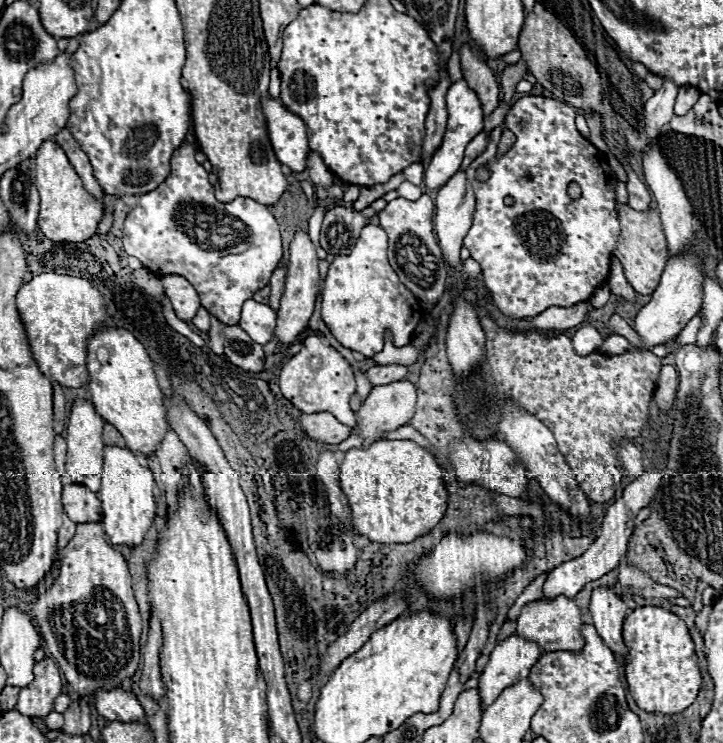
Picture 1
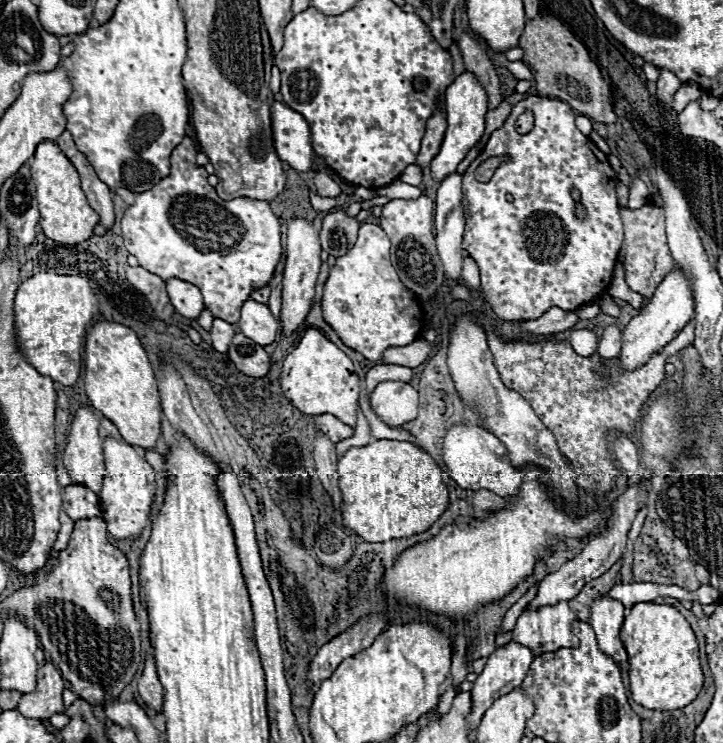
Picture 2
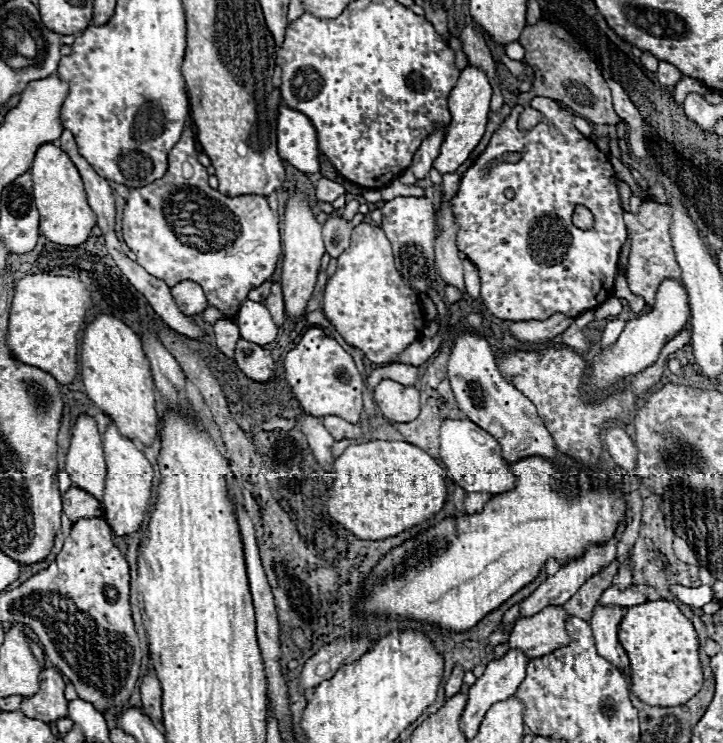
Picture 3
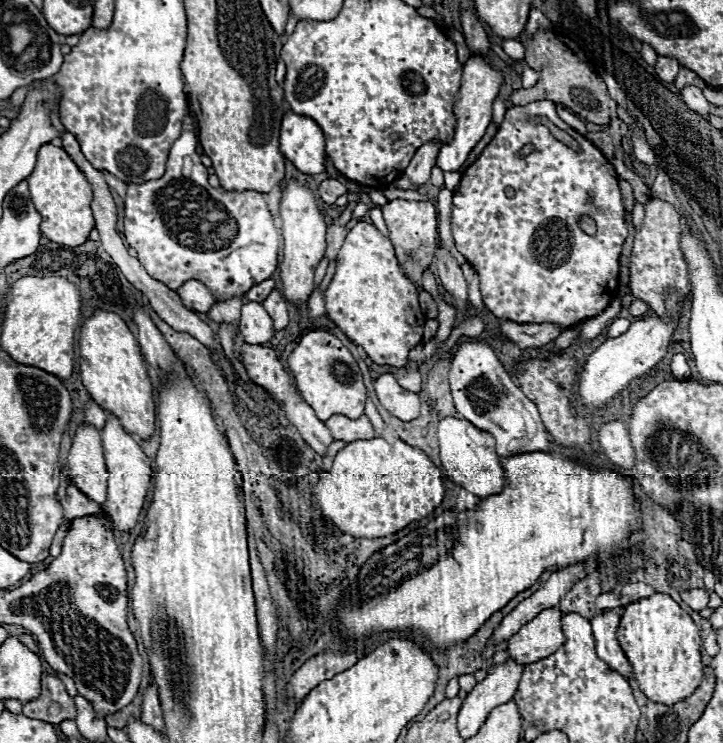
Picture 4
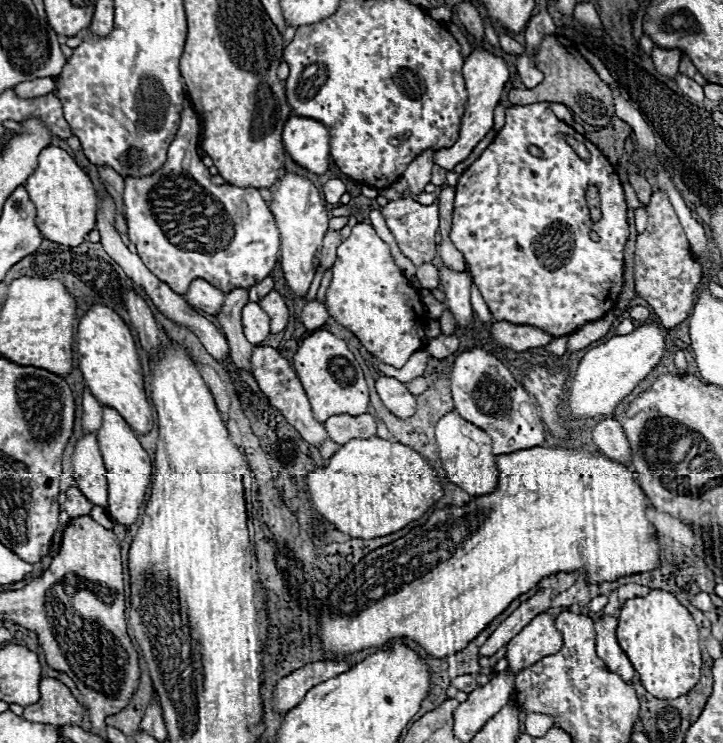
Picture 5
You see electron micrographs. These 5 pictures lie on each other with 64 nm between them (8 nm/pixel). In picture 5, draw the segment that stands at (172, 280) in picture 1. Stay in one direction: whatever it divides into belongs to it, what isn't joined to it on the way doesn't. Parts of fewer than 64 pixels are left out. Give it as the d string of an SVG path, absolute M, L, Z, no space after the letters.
M198 278L190 284L188 292L186 292L186 302L194 308L200 308L208 314L218 314L222 304L224 304L224 292L216 286L212 286L210 282Z

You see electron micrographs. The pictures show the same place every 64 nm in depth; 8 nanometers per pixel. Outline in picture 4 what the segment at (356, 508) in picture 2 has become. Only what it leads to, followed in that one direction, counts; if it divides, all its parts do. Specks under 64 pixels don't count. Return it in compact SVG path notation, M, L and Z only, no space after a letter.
M372 438L346 444L334 456L330 472L318 476L314 496L322 514L344 534L380 538L426 518L442 502L444 484L436 466L420 448L412 448L402 440L388 444L382 438Z

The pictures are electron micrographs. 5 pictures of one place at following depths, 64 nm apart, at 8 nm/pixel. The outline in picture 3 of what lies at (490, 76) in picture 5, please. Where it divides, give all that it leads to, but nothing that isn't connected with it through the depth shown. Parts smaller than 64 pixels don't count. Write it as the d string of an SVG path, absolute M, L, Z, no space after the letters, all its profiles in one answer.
M466 66L460 74L456 88L450 92L452 122L450 122L450 128L446 132L440 156L434 160L434 168L438 168L440 174L456 172L468 160L474 146L480 142L480 138L486 130L488 114L490 114L490 98L492 98L492 84L490 84L486 72L478 66Z

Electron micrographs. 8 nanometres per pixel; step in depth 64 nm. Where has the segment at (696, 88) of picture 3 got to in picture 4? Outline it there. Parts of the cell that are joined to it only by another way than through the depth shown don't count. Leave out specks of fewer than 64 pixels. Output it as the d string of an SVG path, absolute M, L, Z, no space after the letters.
M686 66L680 68L674 84L676 84L676 88L682 88L684 84L694 84L694 86L698 86L698 88L704 88L704 86L706 86L706 82L704 82L696 72L692 72L692 70L686 68Z

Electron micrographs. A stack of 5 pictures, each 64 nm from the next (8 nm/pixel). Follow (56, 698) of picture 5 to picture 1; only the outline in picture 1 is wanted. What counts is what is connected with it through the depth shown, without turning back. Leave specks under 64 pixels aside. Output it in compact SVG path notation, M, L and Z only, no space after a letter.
M42 660L34 666L34 682L20 690L16 710L30 718L46 718L54 710L54 700L62 694L62 680L54 660Z

